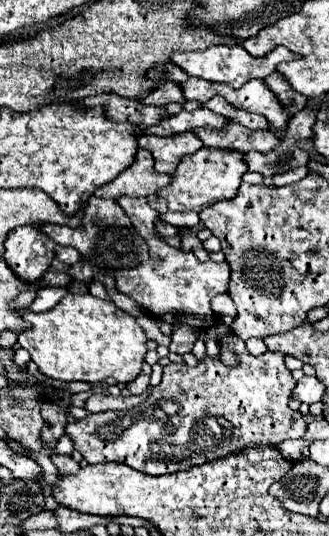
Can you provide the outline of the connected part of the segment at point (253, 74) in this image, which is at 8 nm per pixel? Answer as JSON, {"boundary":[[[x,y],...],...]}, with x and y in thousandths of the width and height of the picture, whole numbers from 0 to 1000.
{"boundary":[[[678,82],[641,86],[629,93],[520,101],[520,116],[538,119],[544,127],[556,127],[574,142],[599,142],[599,146],[617,146],[617,149],[635,149],[635,153],[696,157],[696,160],[714,160],[714,164],[733,164],[763,146],[812,146],[812,138],[830,138],[854,116],[884,116],[897,108],[909,108],[909,104],[891,101],[884,93],[872,93],[866,86],[842,86],[793,108],[751,101],[751,93],[739,86],[678,86]]]}

